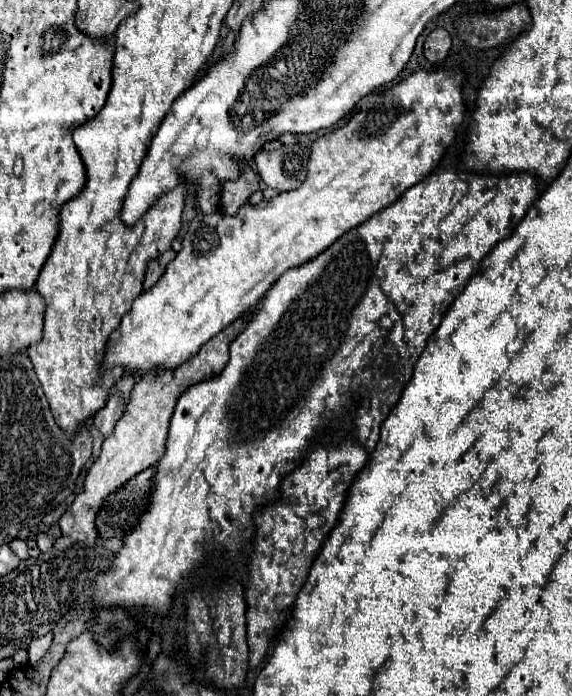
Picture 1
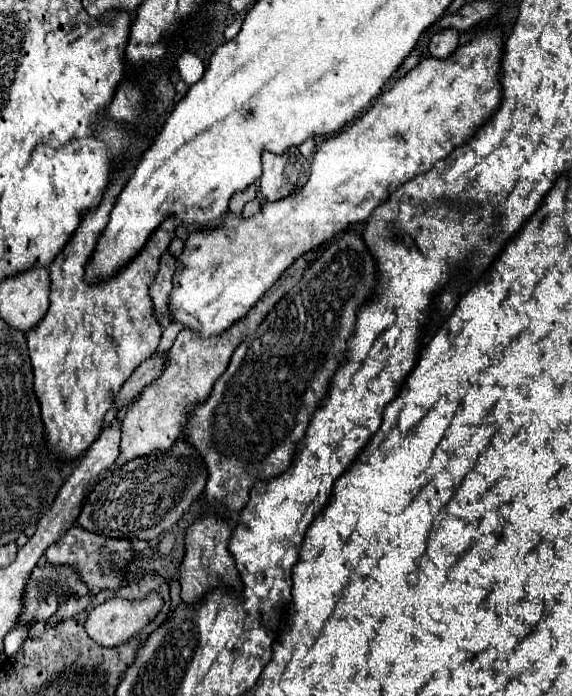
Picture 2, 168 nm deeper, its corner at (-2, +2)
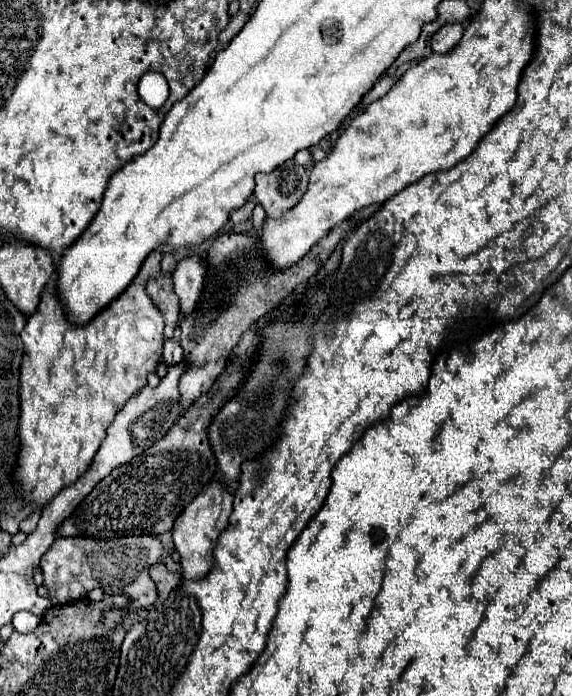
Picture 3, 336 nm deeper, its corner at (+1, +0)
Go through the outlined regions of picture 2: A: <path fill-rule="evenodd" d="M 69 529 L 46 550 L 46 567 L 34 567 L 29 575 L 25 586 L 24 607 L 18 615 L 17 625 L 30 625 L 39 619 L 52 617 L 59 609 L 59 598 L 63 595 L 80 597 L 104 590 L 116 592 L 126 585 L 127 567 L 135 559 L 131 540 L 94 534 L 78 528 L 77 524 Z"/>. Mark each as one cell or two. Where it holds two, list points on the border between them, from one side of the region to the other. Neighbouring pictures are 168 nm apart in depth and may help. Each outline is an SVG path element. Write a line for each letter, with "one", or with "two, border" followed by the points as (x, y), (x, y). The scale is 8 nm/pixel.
A: two, border (47, 564), (70, 568), (90, 593)

